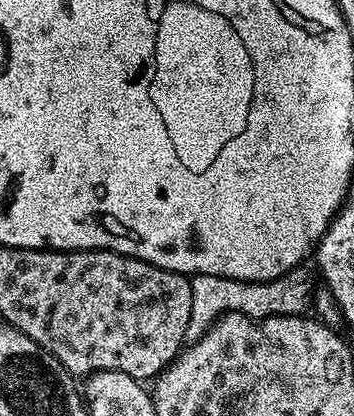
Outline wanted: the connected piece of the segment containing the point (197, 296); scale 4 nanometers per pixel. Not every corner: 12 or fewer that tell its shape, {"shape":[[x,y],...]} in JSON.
{"shape":[[311,275],[267,283],[190,276],[187,339],[230,311],[251,319],[303,315]]}

